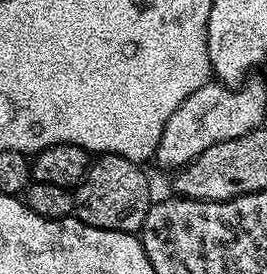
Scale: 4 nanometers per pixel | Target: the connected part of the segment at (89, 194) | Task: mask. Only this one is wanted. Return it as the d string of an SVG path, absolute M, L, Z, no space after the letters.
M101 154L90 163L89 173L81 179L73 192L73 210L76 219L99 230L140 233L147 218L147 210L155 202L149 176L136 160L122 156Z

